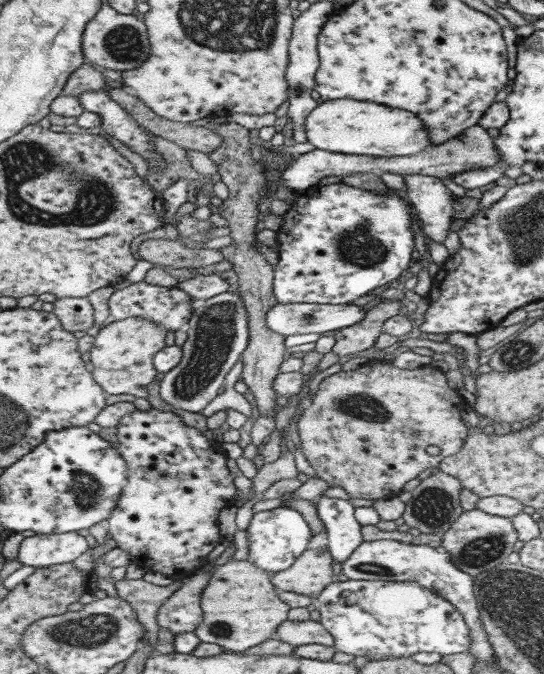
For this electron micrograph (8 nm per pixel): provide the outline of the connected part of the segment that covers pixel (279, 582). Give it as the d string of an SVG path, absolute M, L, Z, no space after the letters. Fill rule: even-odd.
M306 549L290 568L278 571L272 584L286 592L306 595L314 600L335 581L334 558L327 549Z

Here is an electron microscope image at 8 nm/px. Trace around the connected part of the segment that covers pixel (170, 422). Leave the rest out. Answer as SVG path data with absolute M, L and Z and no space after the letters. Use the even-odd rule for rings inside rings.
M153 408L146 411L137 409L134 413L124 416L120 424L116 424L116 428L116 436L119 442L116 445L116 450L120 453L124 461L126 461L128 482L126 482L126 486L124 486L120 498L118 498L116 508L106 518L105 525L108 527L107 530L116 541L116 546L120 547L120 549L127 550L132 555L132 558L130 558L132 563L143 566L154 573L162 573L176 580L184 580L185 577L189 577L200 570L207 562L210 551L225 541L222 535L220 535L220 527L218 526L219 514L222 509L230 507L238 499L238 490L234 486L234 478L232 478L230 470L226 466L227 456L222 449L222 443L215 440L214 442L209 442L204 435L204 431L187 426L182 418L172 411L161 412Z

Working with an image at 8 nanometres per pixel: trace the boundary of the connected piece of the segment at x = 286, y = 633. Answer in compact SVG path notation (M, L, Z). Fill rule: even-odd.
M286 620L275 633L276 640L290 644L295 648L304 644L322 644L334 647L335 639L321 622L317 621L290 621Z

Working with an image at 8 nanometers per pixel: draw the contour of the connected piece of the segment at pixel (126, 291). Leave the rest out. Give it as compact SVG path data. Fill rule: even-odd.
M145 280L114 291L109 298L108 309L116 321L130 317L144 317L158 325L164 325L164 329L178 330L182 324L189 322L197 302L192 302L190 295L182 289L175 287L156 286Z

